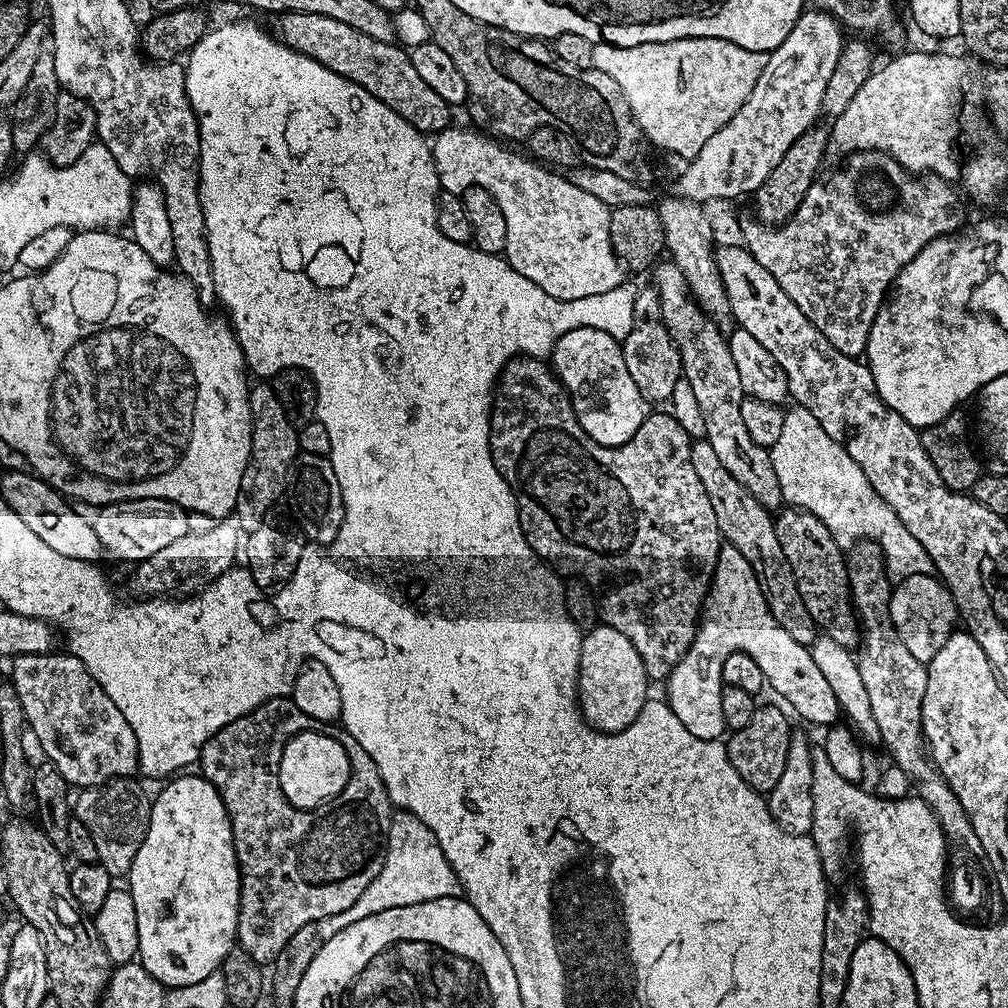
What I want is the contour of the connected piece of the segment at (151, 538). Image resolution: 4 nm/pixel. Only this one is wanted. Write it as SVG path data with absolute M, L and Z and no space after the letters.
M138 498L103 505L91 525L98 534L98 542L105 557L109 556L112 560L139 562L158 554L158 550L171 546L178 538L185 536L189 532L188 514L187 508L169 500Z

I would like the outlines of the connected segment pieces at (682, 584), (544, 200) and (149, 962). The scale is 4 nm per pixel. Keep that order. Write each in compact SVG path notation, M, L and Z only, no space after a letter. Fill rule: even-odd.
M517 356L515 360L509 360L507 366L502 369L497 379L492 397L492 429L490 430L490 446L492 457L510 490L516 499L520 525L524 536L528 539L536 555L557 573L568 578L585 580L591 586L596 595L596 606L600 609L600 620L610 625L614 630L622 630L630 642L634 642L634 650L638 650L638 658L642 658L642 666L646 670L649 681L667 681L668 675L678 666L682 660L682 654L690 650L690 642L694 642L696 626L700 622L700 613L704 610L704 600L700 597L700 562L704 568L704 574L709 572L711 576L716 569L718 554L722 537L718 518L714 518L714 506L710 506L710 498L694 470L694 462L690 462L693 437L672 416L660 412L650 414L638 426L634 438L630 438L622 446L611 448L602 446L582 430L582 426L576 421L576 415L572 409L572 400L564 390L564 385L552 371L551 367L543 359L534 356Z
M456 127L435 133L431 141L441 189L462 194L477 184L494 194L506 217L503 255L518 274L530 278L534 286L542 286L546 294L559 300L606 294L606 290L625 283L625 269L614 254L614 246L610 246L611 209L604 202L574 186L567 175L559 176L559 171L549 170L527 155L500 149L495 139L479 131ZM596 216L600 224L596 224Z
M180 774L152 800L150 822L138 854L126 877L126 887L134 898L138 914L138 963L165 989L190 986L206 974L217 971L220 964L237 943L236 927L240 909L240 863L236 860L234 838L226 806L203 775Z

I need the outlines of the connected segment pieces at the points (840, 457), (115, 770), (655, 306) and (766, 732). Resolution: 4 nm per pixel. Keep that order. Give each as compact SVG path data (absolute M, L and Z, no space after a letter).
M792 406L792 409L789 407L785 411L782 435L779 436L778 442L772 444L770 451L774 462L774 474L778 474L778 486L782 486L784 504L809 512L818 518L827 530L830 530L834 542L840 548L847 550L861 540L873 540L882 550L884 566L888 570L889 577L896 582L910 578L914 574L930 576L936 572L930 554L926 554L926 550L922 550L922 542L918 542L918 538L914 538L914 534L910 534L910 530L906 530L906 526L902 526L898 514L894 514L894 510L890 510L890 506L886 506L883 498L876 493L874 486L870 486L870 482L866 478L866 474L862 474L858 462L854 462L854 458L850 458L850 454L846 454L846 450L833 436L826 434L826 430L822 430L818 418L814 418L814 414L810 414L810 410Z
M53 650L44 656L18 656L11 664L10 682L22 702L27 727L31 735L32 732L36 735L41 750L48 755L45 756L47 763L54 765L69 786L75 786L77 789L89 788L95 784L106 784L110 780L137 775L140 766L138 742L134 738L134 730L130 730L130 722L122 718L122 710L118 710L118 706L110 702L110 694L106 694L106 690L98 686L90 670L86 670L86 666L77 656L64 650Z
M641 287L634 302L634 322L630 326L630 334L622 342L626 370L630 370L630 378L634 378L634 386L650 402L668 400L676 392L676 383L682 380L680 370L680 352L673 344L668 327L664 325L664 308L660 304L660 293L655 287Z
M761 703L754 710L749 724L731 733L726 740L730 766L738 770L738 778L742 778L746 786L761 794L770 793L774 786L778 786L778 778L782 778L782 770L786 770L786 754L794 735L793 729L788 729L789 713L776 704Z

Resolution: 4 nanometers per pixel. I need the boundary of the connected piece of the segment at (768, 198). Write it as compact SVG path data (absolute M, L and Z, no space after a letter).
M852 38L845 43L844 49L838 54L834 74L830 74L830 82L826 82L826 90L822 94L819 119L825 120L825 124L817 122L811 128L806 129L796 139L794 146L790 146L790 150L786 150L786 154L782 154L782 159L778 161L778 166L774 166L774 170L770 170L766 182L762 182L762 186L758 186L758 190L754 193L754 200L756 200L755 219L759 223L783 226L798 210L798 206L802 206L810 186L818 179L819 172L816 171L819 170L824 155L829 155L829 126L838 118L838 114L842 114L842 110L846 110L846 106L850 106L854 94L858 94L858 90L862 90L862 82L866 82L866 78L870 78L870 74L874 71L872 48L868 44L871 43L867 39Z

